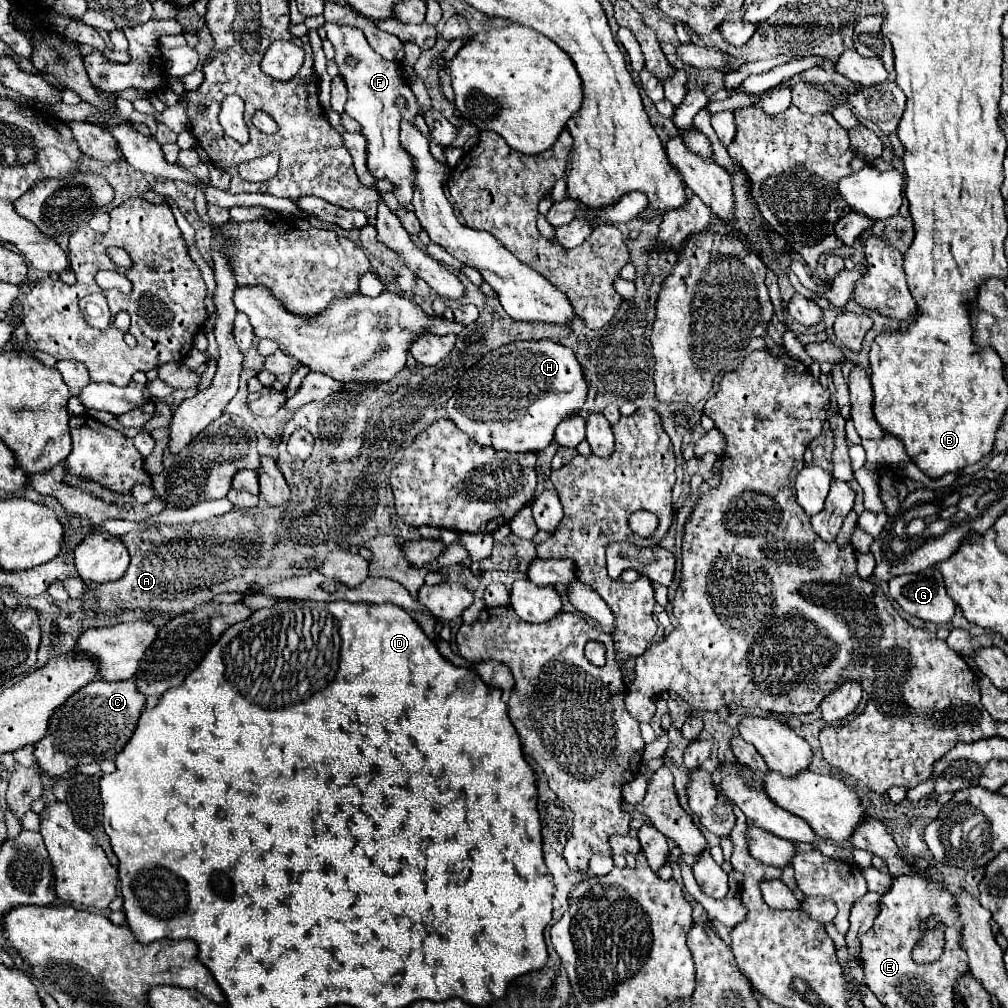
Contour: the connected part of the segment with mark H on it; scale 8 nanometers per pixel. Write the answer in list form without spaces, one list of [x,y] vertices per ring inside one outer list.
[[[552,340],[514,342],[484,354],[466,370],[454,398],[448,400],[448,418],[480,446],[506,452],[540,452],[554,440],[558,422],[582,408],[586,382],[574,352]]]

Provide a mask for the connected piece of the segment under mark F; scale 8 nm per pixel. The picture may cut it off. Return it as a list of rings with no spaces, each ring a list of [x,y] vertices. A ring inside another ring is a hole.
[[[326,22],[324,30],[328,34],[328,40],[336,48],[336,64],[340,70],[340,76],[346,82],[348,88],[348,102],[346,102],[346,114],[352,116],[362,124],[362,134],[368,140],[368,168],[374,174],[374,178],[386,178],[398,186],[396,198],[400,204],[404,204],[406,210],[412,210],[410,198],[412,198],[412,182],[414,182],[414,170],[412,170],[412,160],[408,152],[400,146],[400,122],[408,120],[414,122],[418,114],[418,100],[410,86],[404,80],[404,66],[400,62],[390,62],[384,60],[380,54],[372,50],[372,46],[366,42],[366,36],[362,30],[352,28],[352,26],[342,26],[336,22]],[[346,56],[354,56],[358,60],[356,68],[346,66]],[[396,96],[404,96],[408,100],[408,108],[400,112],[394,106]]]

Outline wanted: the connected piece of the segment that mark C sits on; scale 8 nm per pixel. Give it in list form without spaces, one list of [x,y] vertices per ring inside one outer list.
[[[100,678],[90,682],[52,714],[46,736],[34,746],[38,766],[42,768],[44,774],[64,776],[64,772],[78,764],[88,762],[100,764],[102,760],[114,760],[116,754],[126,746],[130,736],[134,734],[144,706],[146,696],[138,694],[134,680],[106,682]]]

